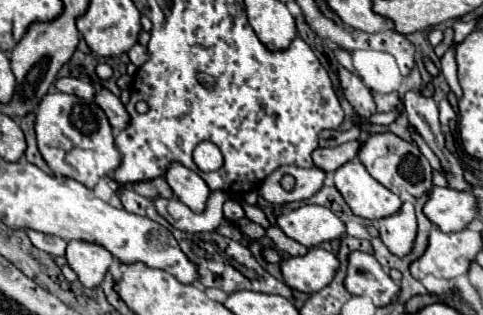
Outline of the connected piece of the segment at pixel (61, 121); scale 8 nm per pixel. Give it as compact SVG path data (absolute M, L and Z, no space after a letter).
M52 91L40 101L34 129L40 153L56 175L64 175L80 181L86 187L94 187L102 177L110 175L120 165L120 153L114 145L112 127L104 111L94 101Z

